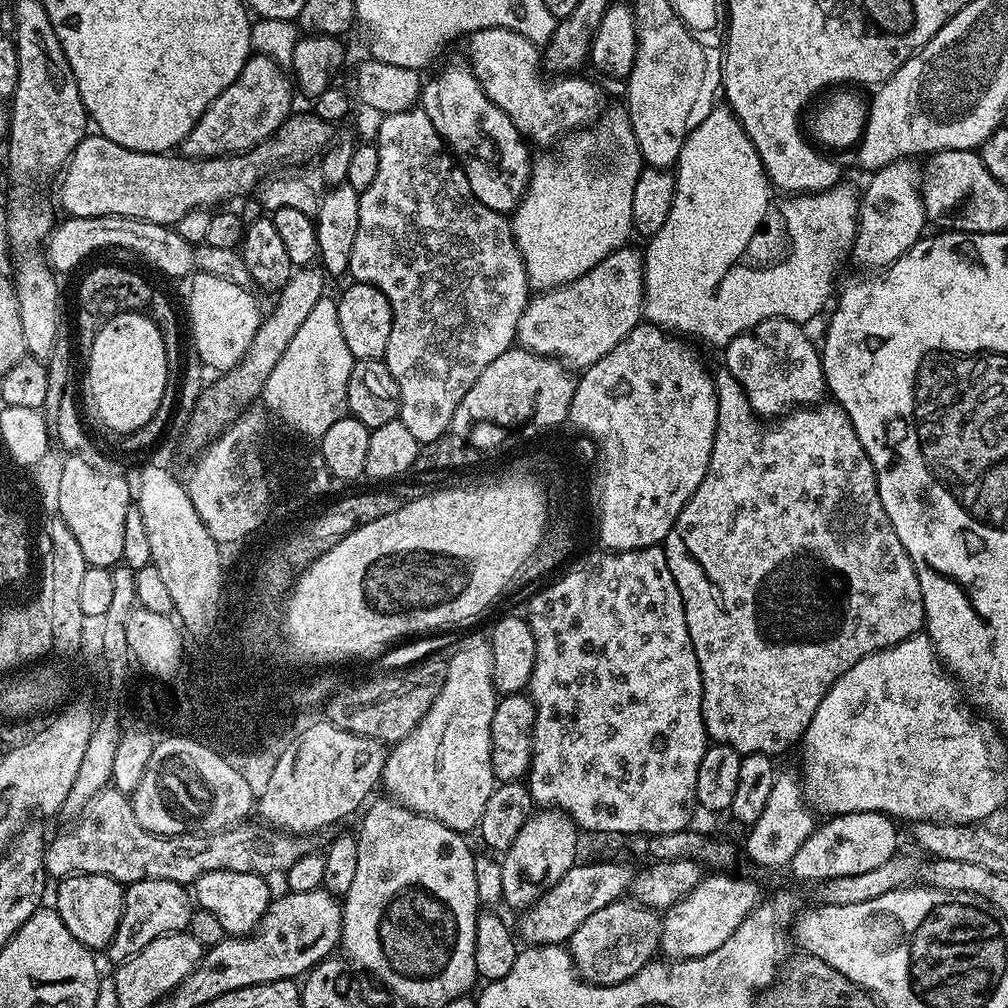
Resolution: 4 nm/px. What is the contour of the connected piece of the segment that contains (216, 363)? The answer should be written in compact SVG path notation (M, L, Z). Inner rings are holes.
M197 271L191 277L192 289L188 292L188 324L192 327L192 344L204 364L216 370L227 370L234 367L246 354L254 334L260 328L262 312L256 309L256 300L247 288L235 285L232 280L216 277L214 274Z

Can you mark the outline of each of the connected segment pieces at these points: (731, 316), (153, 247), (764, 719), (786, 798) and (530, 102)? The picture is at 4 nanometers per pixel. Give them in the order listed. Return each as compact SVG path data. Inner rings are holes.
M727 106L712 108L704 117L702 116L695 121L692 131L688 133L686 142L682 146L682 154L676 159L674 165L676 193L674 206L670 206L670 218L666 218L662 230L658 230L658 234L647 241L648 249L645 247L642 252L644 257L643 319L673 334L697 336L708 344L720 344L719 346L727 346L735 336L758 326L763 320L779 318L792 320L801 326L807 325L807 320L814 319L823 310L824 303L828 299L829 301L833 299L832 283L836 280L836 267L839 266L843 256L845 259L851 253L852 244L856 241L856 221L860 215L860 196L857 189L855 192L847 182L841 182L821 192L778 194L776 185L762 166L762 158L758 158L758 150L754 142L750 142L750 138L744 133L744 128L732 109Z
M68 216L64 221L57 223L47 239L52 244L88 244L96 254L103 253L104 248L125 248L136 256L141 256L148 264L153 264L160 272L168 276L193 275L196 248L182 238L175 227L158 222L146 222L138 218L125 216Z
M720 366L720 369L715 369L714 379L718 418L706 478L702 478L698 490L694 490L686 506L682 506L682 514L678 514L662 547L670 574L674 574L674 582L682 594L686 626L690 630L690 642L698 658L705 730L715 743L729 744L738 753L764 752L775 757L776 752L786 751L795 740L797 743L803 737L828 687L842 674L846 674L854 662L915 636L925 627L922 590L918 586L914 562L910 562L910 554L906 554L898 534L894 534L890 518L886 518L886 510L882 510L874 466L862 442L858 442L858 434L854 434L854 426L844 407L835 402L801 406L779 417L778 422L773 423L776 424L773 428L760 432L761 417L752 411L748 396L734 374L730 374L727 367Z
M777 771L774 787L770 789L770 798L766 802L766 810L762 810L762 814L747 829L748 856L764 868L791 865L794 854L798 854L798 846L802 846L802 842L810 838L817 823L817 817L806 799L801 777L797 773L795 776L792 772Z
M483 28L471 33L468 40L468 57L466 63L478 78L486 98L494 102L514 122L514 126L525 141L536 144L552 144L581 128L589 127L601 115L600 92L588 80L583 80L580 74L560 74L552 81L544 80L545 73L542 71L542 52L533 41L522 38L514 30L505 28Z

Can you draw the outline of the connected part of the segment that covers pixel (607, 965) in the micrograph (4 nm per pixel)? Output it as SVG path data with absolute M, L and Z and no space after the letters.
M621 898L590 914L571 935L566 947L581 979L596 985L621 984L653 963L652 955L660 952L661 934L662 916L657 909L637 904L632 898Z

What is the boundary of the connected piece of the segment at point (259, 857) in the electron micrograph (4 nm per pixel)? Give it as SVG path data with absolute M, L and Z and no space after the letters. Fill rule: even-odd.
M107 787L99 792L75 817L73 828L60 832L47 841L44 865L49 877L102 874L125 886L143 880L169 880L185 886L195 885L202 874L212 870L257 872L271 877L271 872L287 873L294 862L313 851L309 837L273 830L263 823L241 822L222 832L205 832L187 836L155 836L142 830L134 818L132 801L117 788Z

